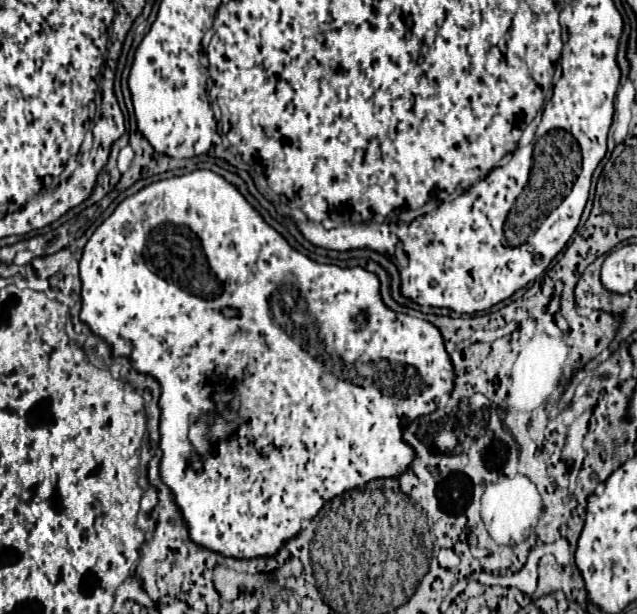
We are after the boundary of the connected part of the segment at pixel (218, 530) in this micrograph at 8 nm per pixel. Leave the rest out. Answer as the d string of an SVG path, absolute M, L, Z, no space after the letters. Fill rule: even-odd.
M197 169L187 175L155 181L143 187L141 191L137 191L135 195L127 197L125 201L121 201L111 213L111 217L107 217L95 229L95 233L83 247L79 271L81 271L81 281L83 281L81 321L85 321L95 335L103 337L111 345L113 355L129 357L135 371L149 373L161 383L161 397L159 397L159 407L161 407L159 447L163 449L163 459L159 467L161 479L171 487L175 501L183 513L183 519L189 527L191 539L199 543L201 547L217 551L225 557L247 559L253 555L273 555L287 539L295 537L301 531L301 519L315 517L317 511L335 495L341 495L343 491L351 487L359 487L371 479L393 477L405 471L415 455L411 447L407 447L401 441L403 427L411 423L413 419L417 419L419 415L427 415L435 411L439 405L439 399L451 391L451 383L453 383L451 361L443 347L443 337L435 325L431 325L425 319L417 319L417 317L387 309L379 295L377 275L361 267L341 269L337 265L321 265L297 253L295 249L291 249L289 243L271 225L267 225L263 217L245 201L245 197L237 191L235 185L227 183L221 175L209 169ZM287 295L293 295L293 303L295 307L299 305L299 313L295 309L289 315L287 311L289 299L285 299ZM323 373L331 373L337 379L337 385L333 389L323 387L321 383ZM227 387L233 389L231 409L239 415L241 423L235 433L229 433L221 441L213 441L209 451L205 451L203 467L195 469L189 463L191 455L195 453L195 447L187 439L187 433L199 421L201 415L207 415L211 409L215 409L213 393ZM339 411L345 411L345 421L339 419ZM335 441L339 441L337 443L339 447L343 441L345 453L341 453L341 449L335 451Z

